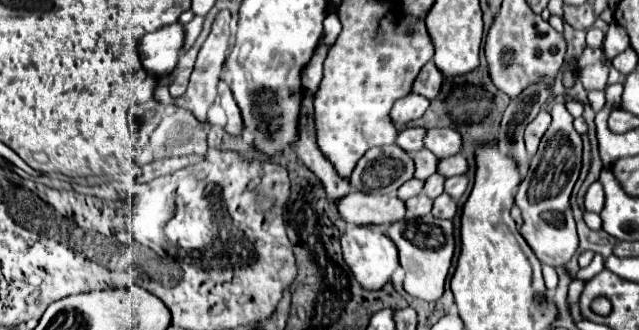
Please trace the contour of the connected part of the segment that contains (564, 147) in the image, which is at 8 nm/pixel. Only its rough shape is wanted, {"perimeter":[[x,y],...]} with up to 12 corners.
{"perimeter":[[573,117],[553,121],[519,185],[519,233],[537,259],[577,251],[569,195],[583,147]]}

